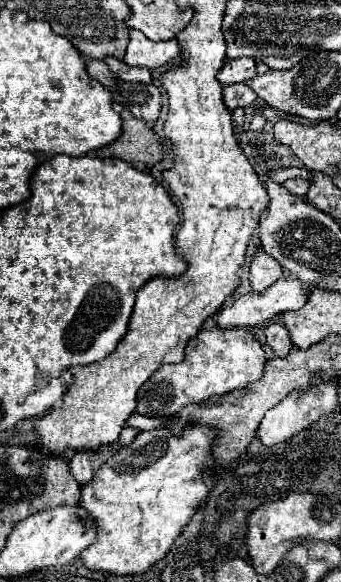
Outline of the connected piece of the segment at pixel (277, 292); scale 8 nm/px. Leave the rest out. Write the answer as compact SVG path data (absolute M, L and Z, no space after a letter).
M280 278L278 282L274 282L268 290L264 292L248 292L244 296L240 296L236 302L232 304L226 304L224 308L220 308L214 316L216 320L216 326L218 328L254 328L254 326L260 326L260 324L266 324L270 322L272 318L276 318L278 314L286 312L286 310L298 310L304 306L308 294L310 294L310 284L302 284L302 282L296 282L294 278L286 280L286 278Z

